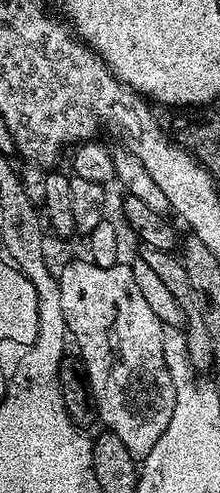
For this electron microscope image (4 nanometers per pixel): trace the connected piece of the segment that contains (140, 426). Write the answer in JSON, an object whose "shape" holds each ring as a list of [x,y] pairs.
{"shape":[[[82,257],[82,259],[75,260],[74,263],[67,264],[62,271],[59,271],[57,284],[59,285],[59,305],[63,305],[65,326],[72,342],[73,339],[77,342],[78,349],[76,348],[76,350],[79,352],[81,362],[85,365],[85,377],[89,390],[93,393],[93,406],[97,412],[97,418],[102,424],[105,422],[104,426],[113,431],[115,437],[119,437],[119,441],[123,441],[123,445],[127,445],[127,449],[132,453],[134,459],[144,460],[145,455],[151,453],[151,449],[155,449],[159,437],[163,437],[163,429],[167,429],[167,424],[171,422],[171,409],[175,409],[177,387],[171,385],[171,373],[167,373],[167,361],[165,360],[167,336],[164,335],[166,332],[163,330],[163,324],[159,321],[159,317],[155,317],[155,313],[151,313],[147,300],[143,298],[141,291],[136,287],[133,268],[128,262],[118,261],[113,267],[100,267],[88,258]]]}

